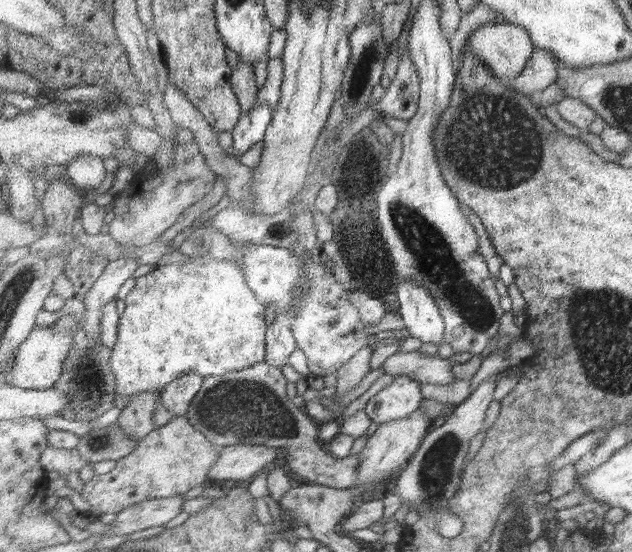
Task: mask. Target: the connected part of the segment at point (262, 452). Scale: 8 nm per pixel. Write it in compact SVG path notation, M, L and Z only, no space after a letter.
M268 445L225 446L220 452L217 463L211 467L209 480L248 483L276 461L281 456L280 451L284 449Z

